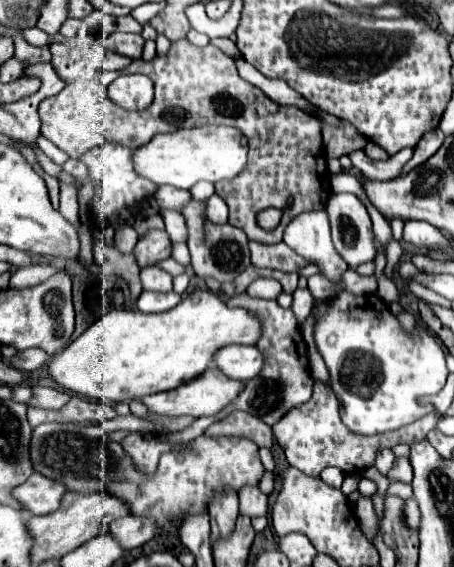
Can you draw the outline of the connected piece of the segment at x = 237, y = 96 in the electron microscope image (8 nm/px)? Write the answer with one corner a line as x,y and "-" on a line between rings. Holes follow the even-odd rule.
178,39
170,45
166,55
156,55
150,61
144,61
142,57
134,59
128,67
124,67
120,71
106,71
104,79
94,77
92,81
84,79
84,81
68,83
56,97
44,99
38,107
38,113
42,119
42,135
46,139
50,139
54,145
58,145
62,151
66,151
70,157
82,155
80,161
84,161
84,165
88,165
94,187
96,187
98,221
108,221
110,215
114,211
118,211
120,207
136,207
138,201
142,201
144,197
148,197
156,191
156,185
152,181
142,179
134,171
132,155
134,155
136,147
150,143
152,137
158,133
170,133
170,131
200,127
200,125
208,125
208,123
216,123
216,125
222,123
222,125
238,127
250,141
248,171
244,175
238,175
238,179
234,179
234,181
216,185
216,193
226,201
226,205
230,209
228,221
234,223
234,227
240,227
250,239
268,243
268,245
280,243
286,225
296,215
300,215
304,211
326,207
328,197
330,197
330,181
328,181
330,171
326,169
326,155
322,151
322,123
316,117
300,111
298,107
292,107
292,105
284,107
284,105
270,101
260,89
246,83
238,75
238,71
234,67
234,59
214,45
196,47
188,39
-
122,73
144,73
152,79
156,93
154,93
154,101
150,107
124,109
110,99
106,89
108,89
110,81
120,77
-
288,197
294,197
292,205
288,205
-
268,207
276,207
284,213
280,225
274,231
264,231
256,225
256,213
262,209
268,209

